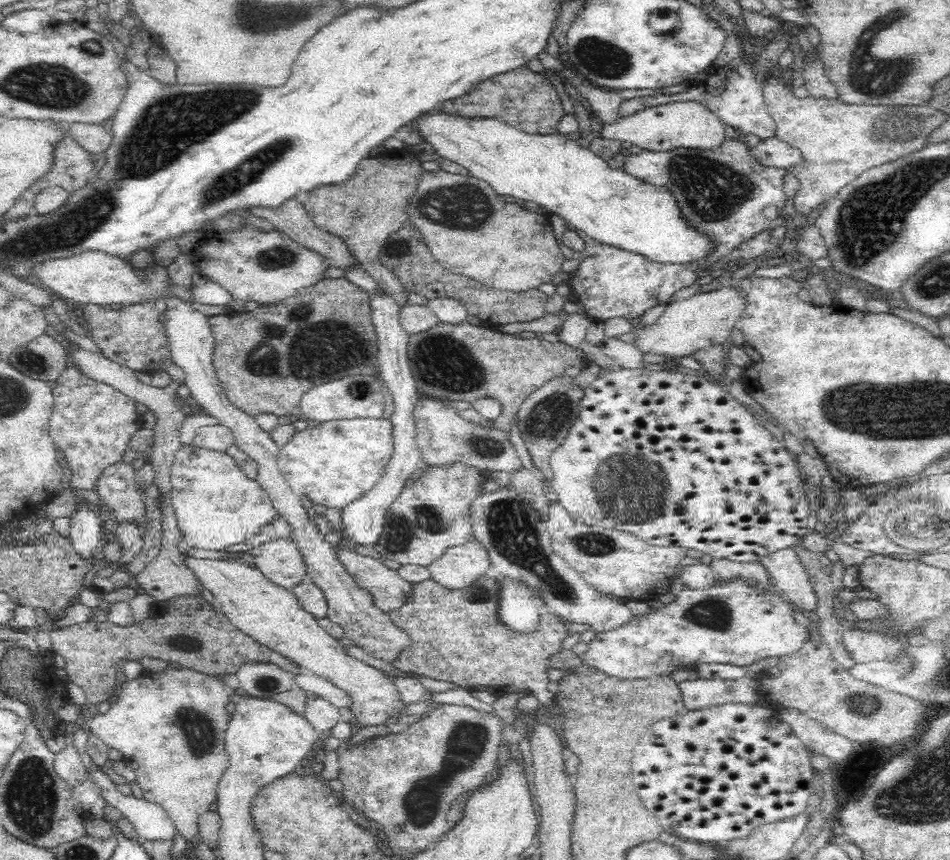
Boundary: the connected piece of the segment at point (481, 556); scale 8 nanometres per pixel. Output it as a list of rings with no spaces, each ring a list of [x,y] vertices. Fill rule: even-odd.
[[[476,538],[448,548],[436,562],[428,565],[430,578],[450,589],[475,584],[488,568],[491,568],[488,551]]]

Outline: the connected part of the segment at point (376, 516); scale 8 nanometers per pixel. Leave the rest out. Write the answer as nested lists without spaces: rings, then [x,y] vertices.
[[[368,293],[371,305],[371,322],[374,325],[377,336],[377,366],[380,367],[382,383],[390,390],[394,397],[395,410],[391,416],[394,423],[392,458],[388,462],[384,476],[368,492],[365,492],[358,500],[354,500],[342,509],[341,521],[344,523],[344,534],[348,545],[360,544],[360,546],[376,546],[380,534],[384,530],[386,512],[392,502],[398,498],[406,481],[421,463],[421,454],[415,438],[414,412],[421,395],[417,387],[407,359],[407,344],[409,335],[399,323],[399,306],[392,296],[383,293]]]

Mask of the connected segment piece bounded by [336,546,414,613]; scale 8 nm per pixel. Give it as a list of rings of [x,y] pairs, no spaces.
[[[348,546],[337,547],[336,554],[356,584],[372,597],[374,608],[389,613],[408,602],[414,584],[387,568],[383,560],[360,555]]]

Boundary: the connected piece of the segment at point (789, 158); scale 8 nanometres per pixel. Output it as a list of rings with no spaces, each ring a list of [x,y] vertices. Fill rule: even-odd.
[[[777,136],[760,139],[752,153],[760,163],[768,167],[790,169],[804,162],[804,155],[800,149],[780,140]]]

